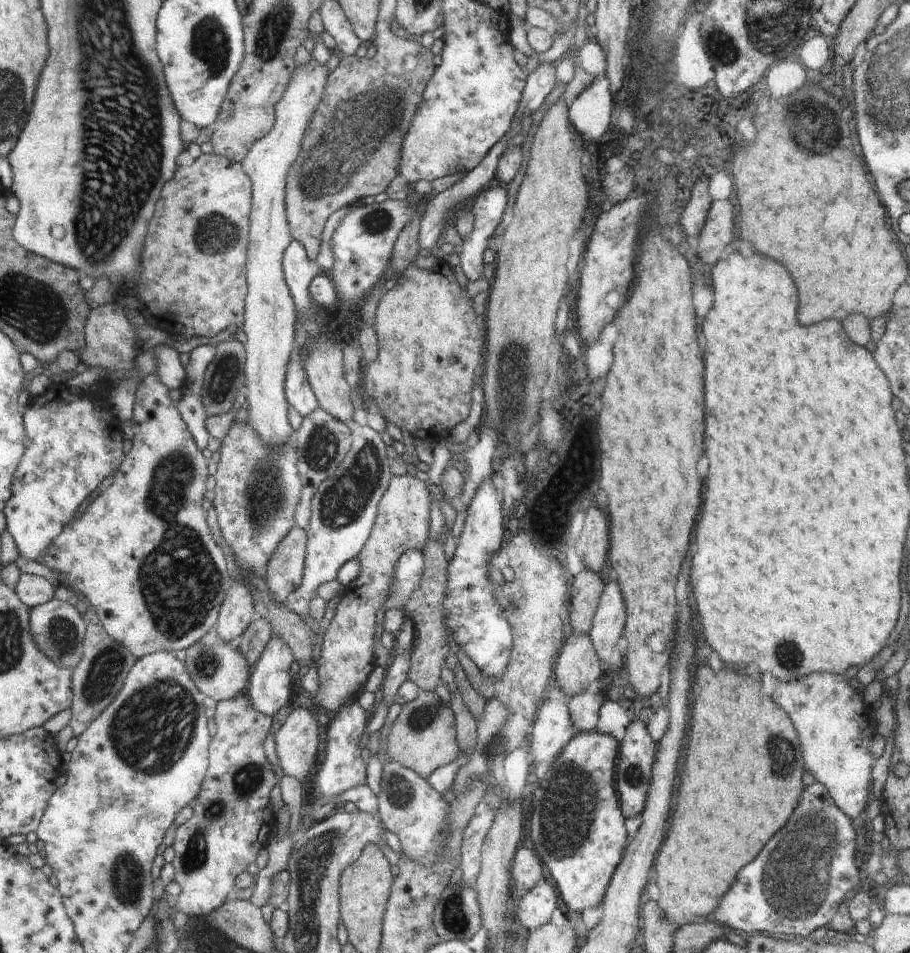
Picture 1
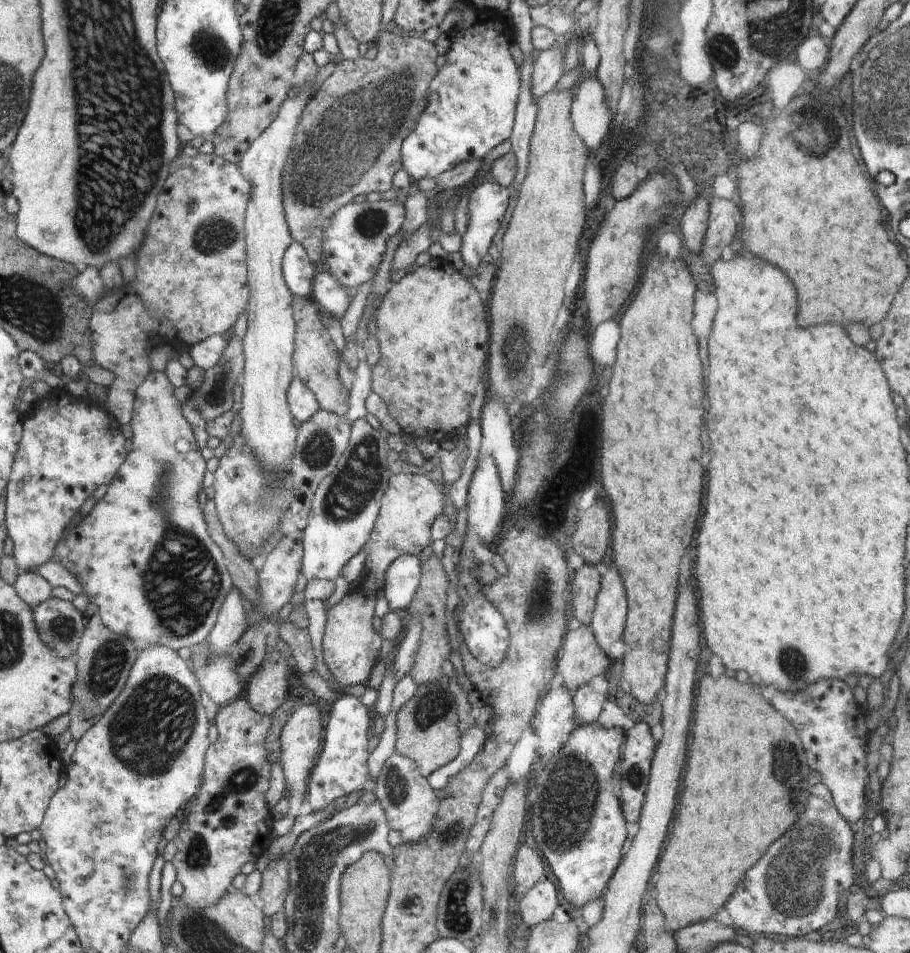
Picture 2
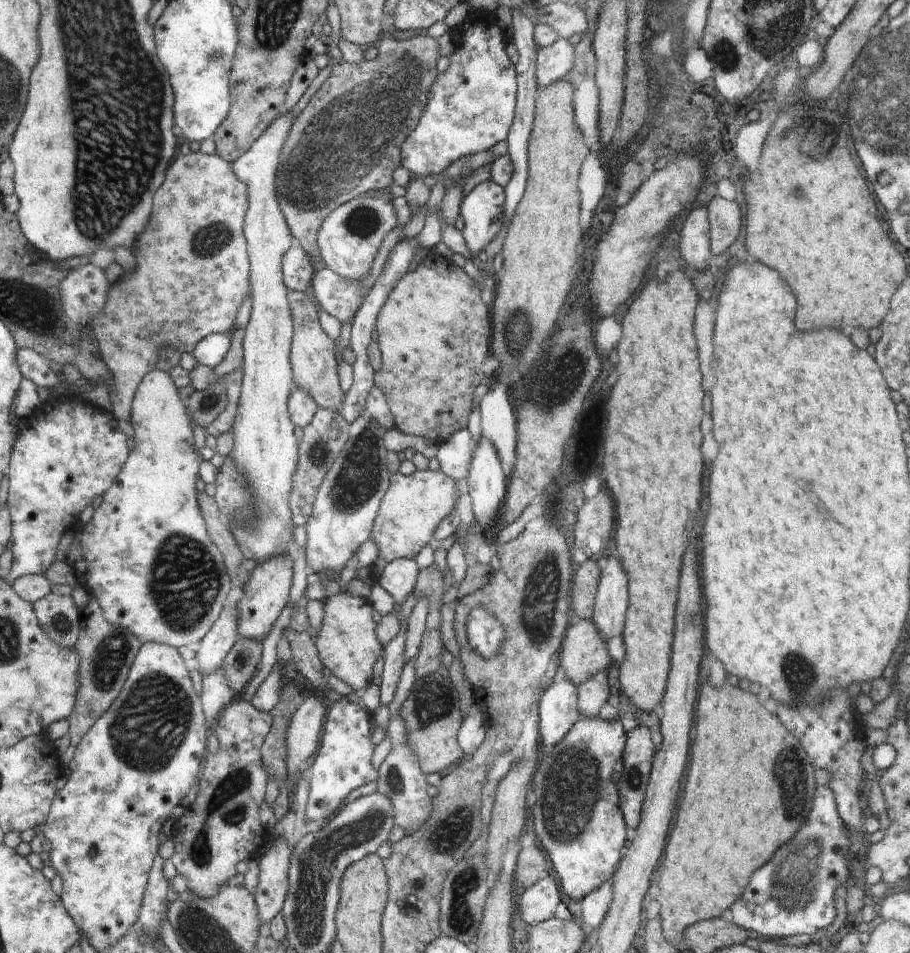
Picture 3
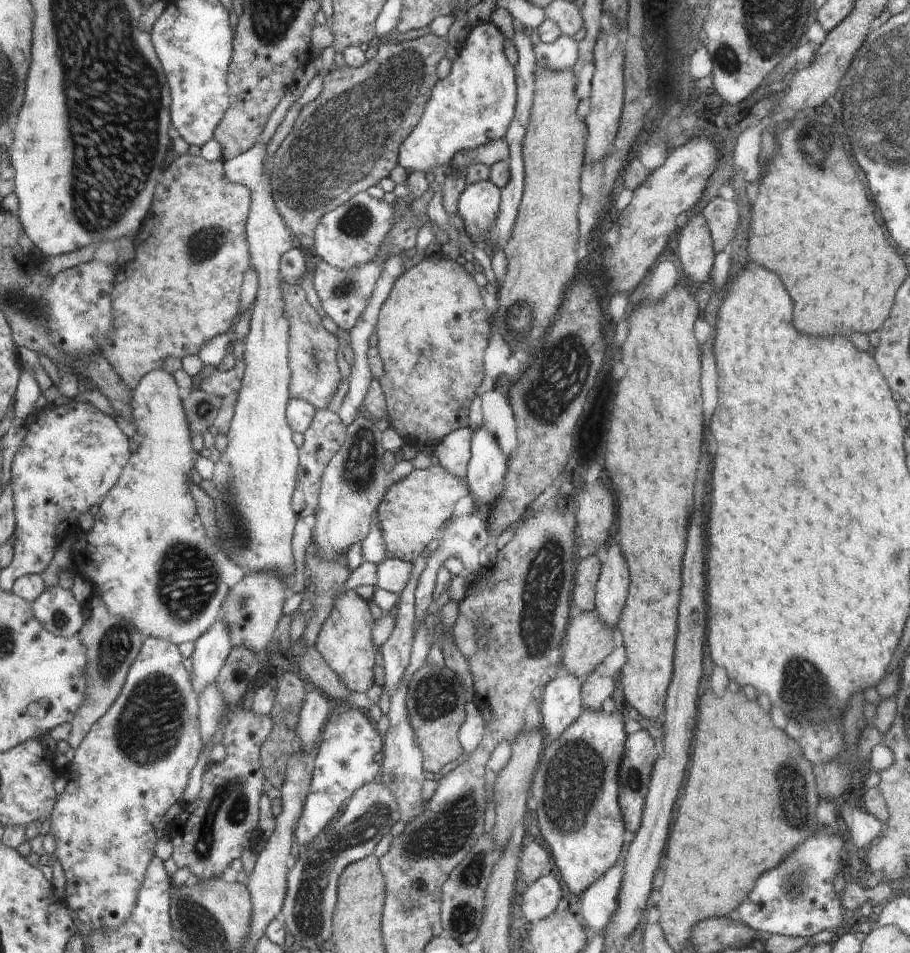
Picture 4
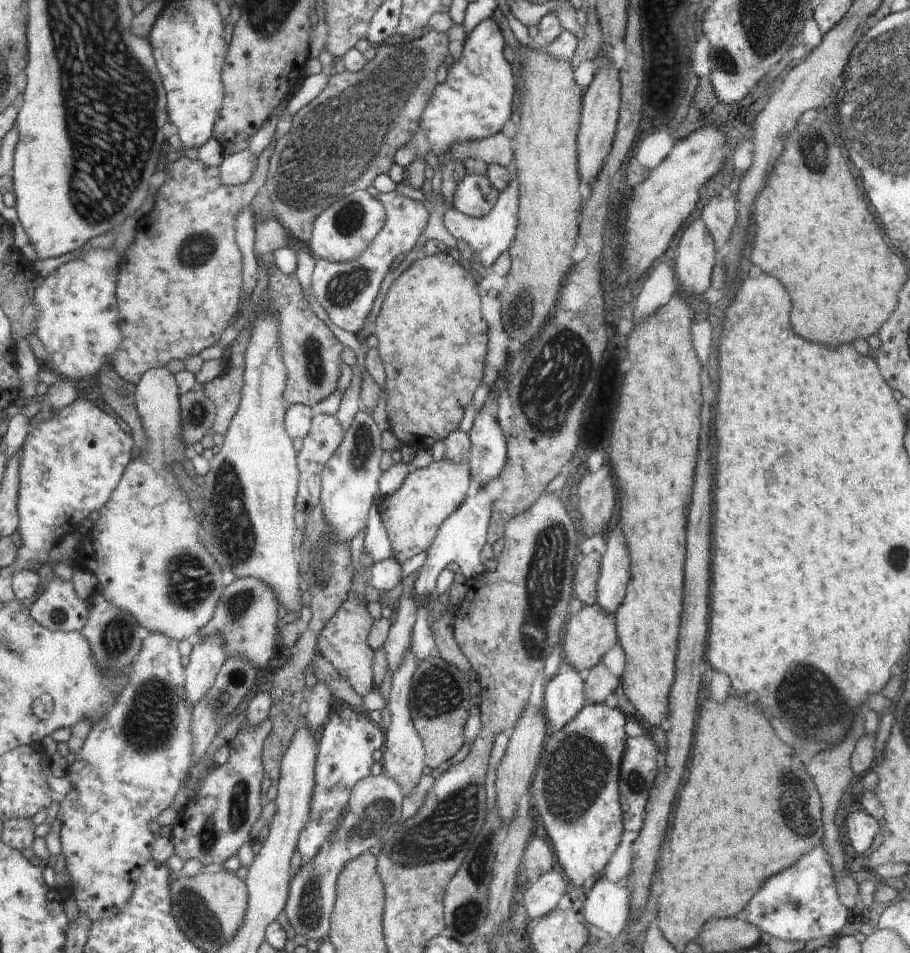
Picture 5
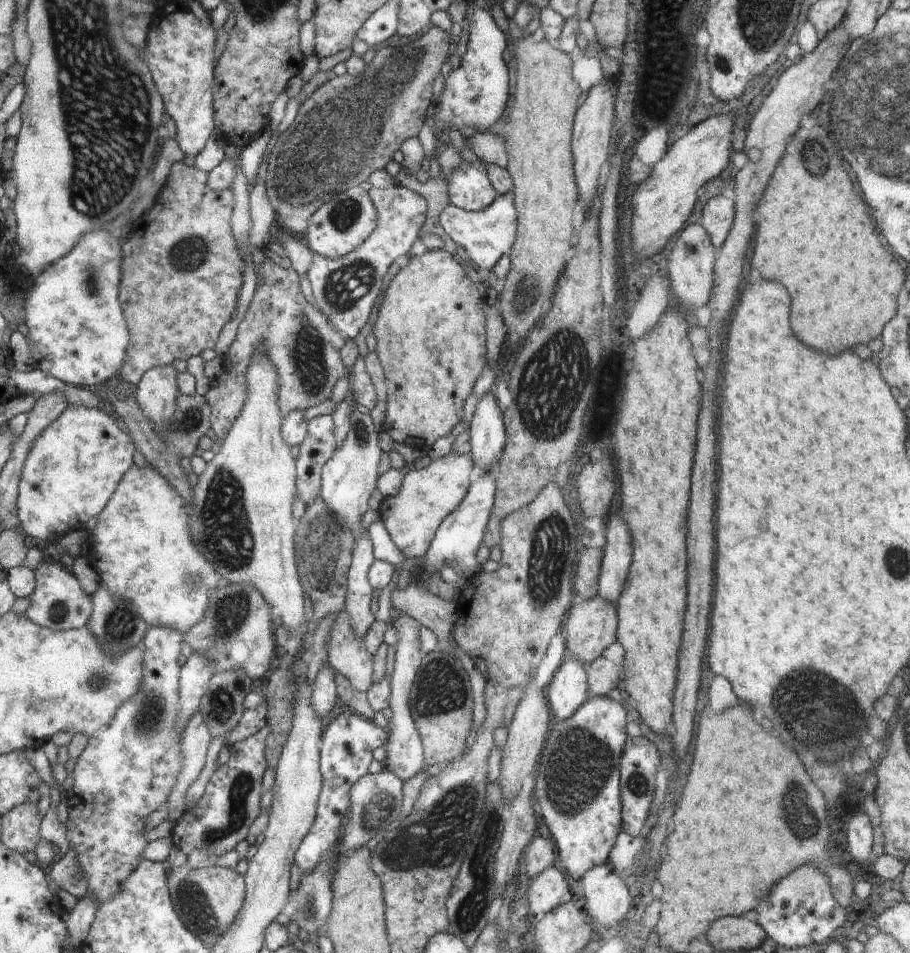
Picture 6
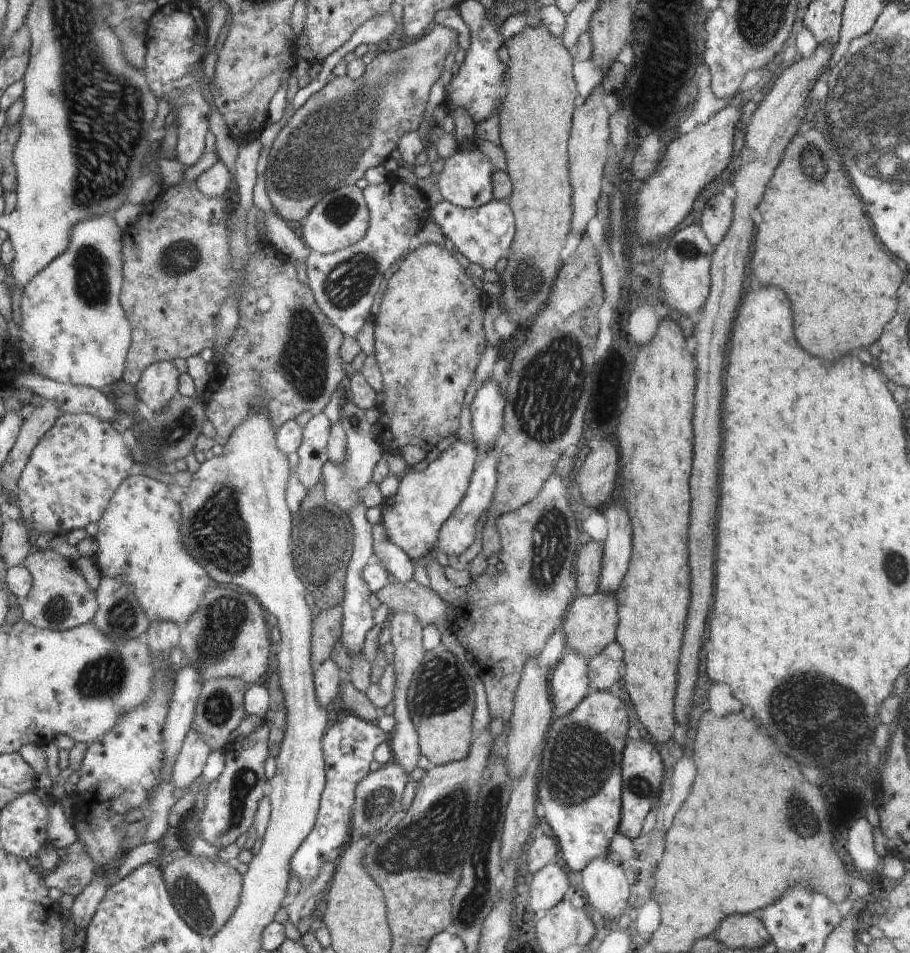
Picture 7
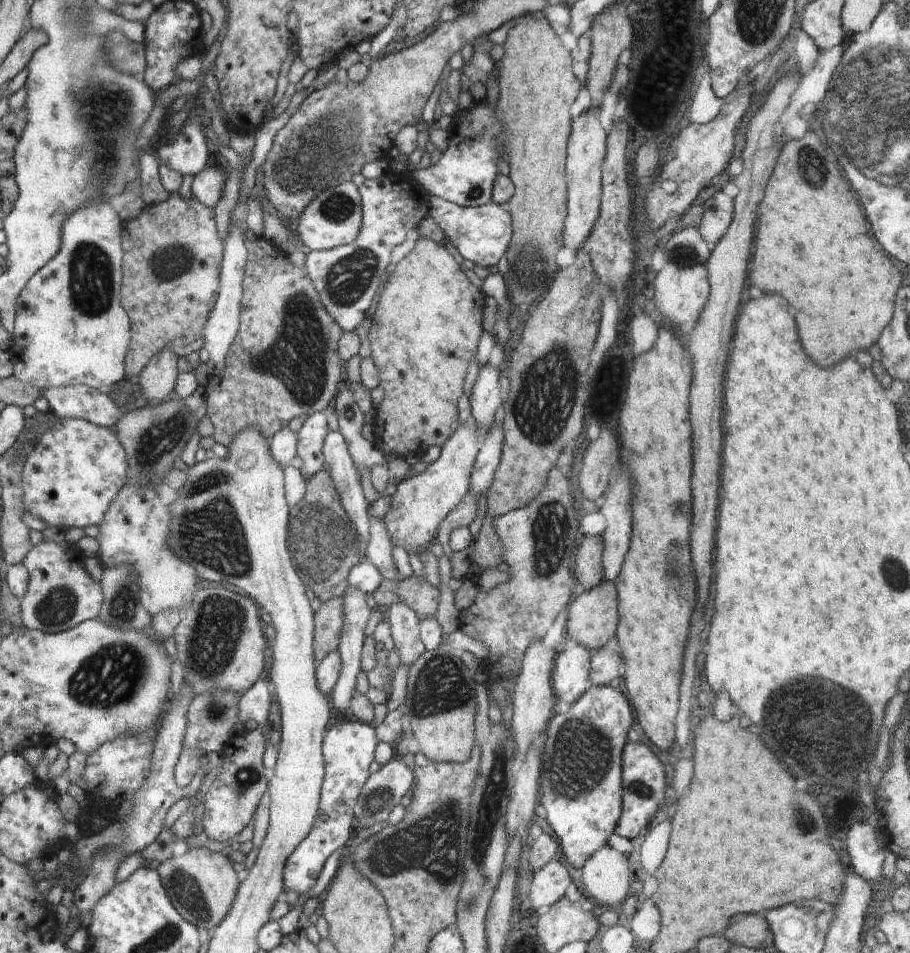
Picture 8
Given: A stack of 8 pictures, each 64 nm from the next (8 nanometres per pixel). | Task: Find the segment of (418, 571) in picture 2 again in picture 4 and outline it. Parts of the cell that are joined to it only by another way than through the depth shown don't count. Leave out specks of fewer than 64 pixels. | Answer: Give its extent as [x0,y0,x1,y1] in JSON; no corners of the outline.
[376,559,414,594]

